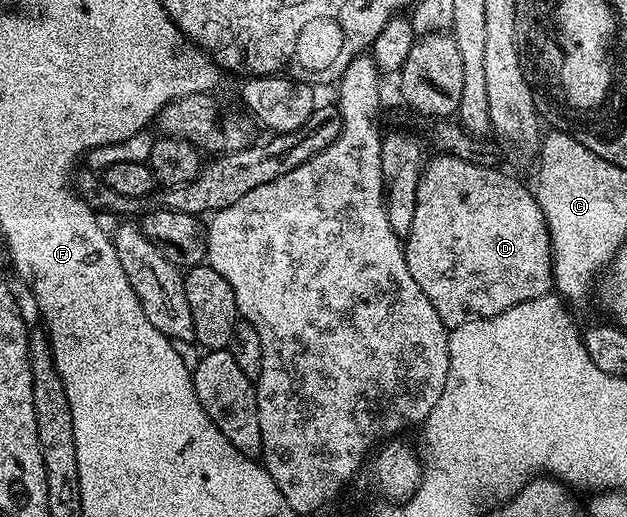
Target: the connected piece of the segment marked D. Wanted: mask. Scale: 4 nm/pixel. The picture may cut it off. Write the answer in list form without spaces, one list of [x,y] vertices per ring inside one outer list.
[[[438,155],[435,158],[435,161],[433,158],[423,168],[416,193],[416,219],[412,219],[410,232],[405,234],[404,248],[408,271],[412,271],[412,279],[416,279],[420,291],[424,291],[424,295],[428,295],[428,303],[432,303],[432,307],[436,307],[436,315],[440,315],[447,330],[468,323],[475,317],[495,317],[520,303],[528,303],[532,299],[547,296],[554,284],[554,254],[550,251],[550,232],[542,214],[542,208],[538,205],[537,196],[531,190],[529,193],[516,178],[509,177],[508,174],[501,173],[498,169],[485,169],[482,163],[475,163],[465,156]]]

